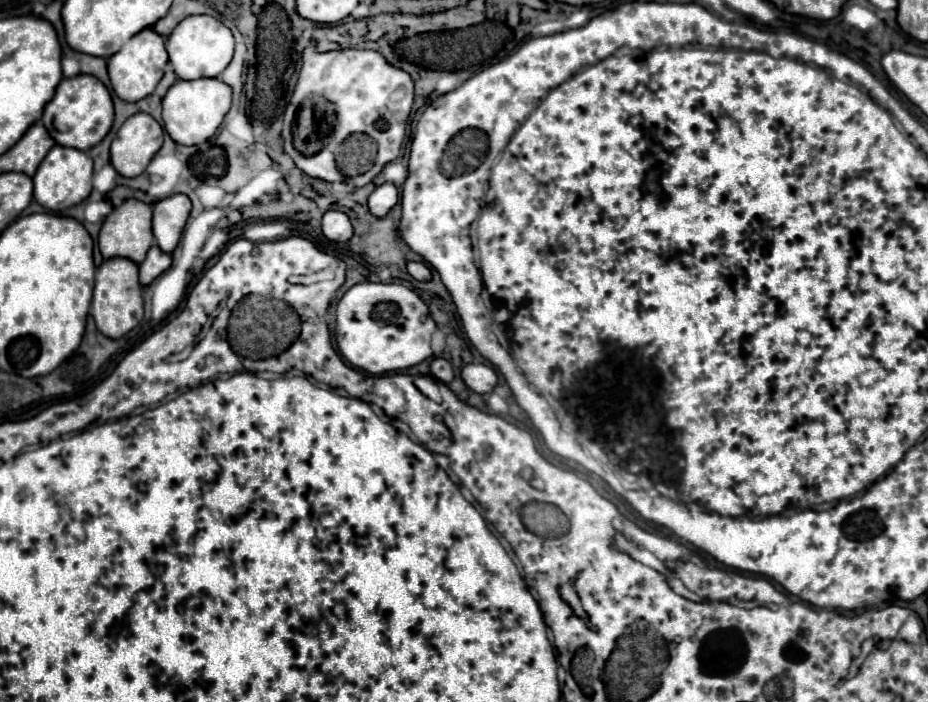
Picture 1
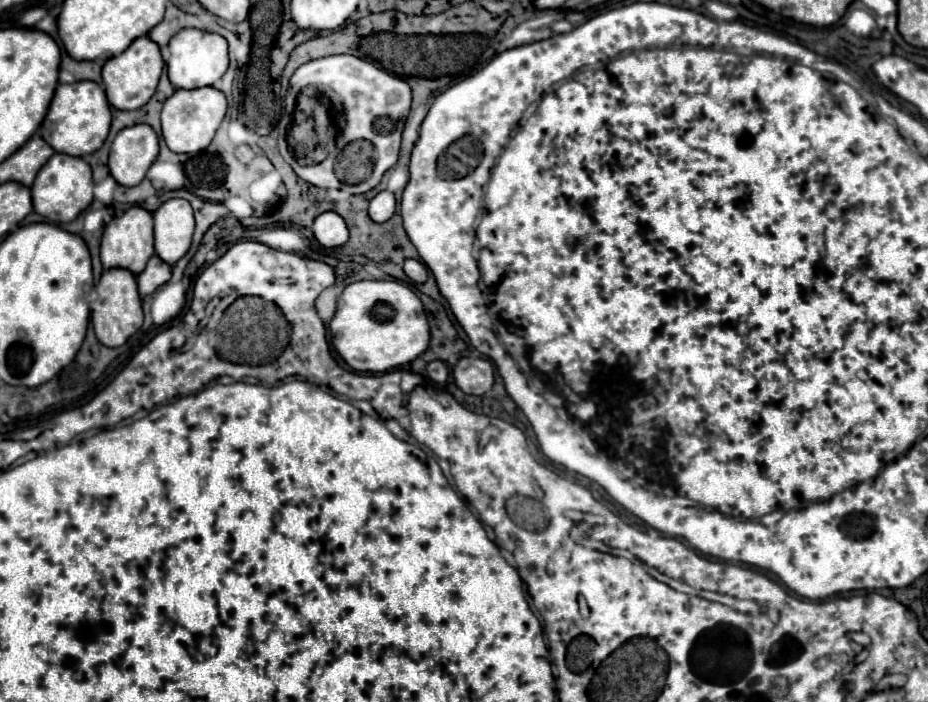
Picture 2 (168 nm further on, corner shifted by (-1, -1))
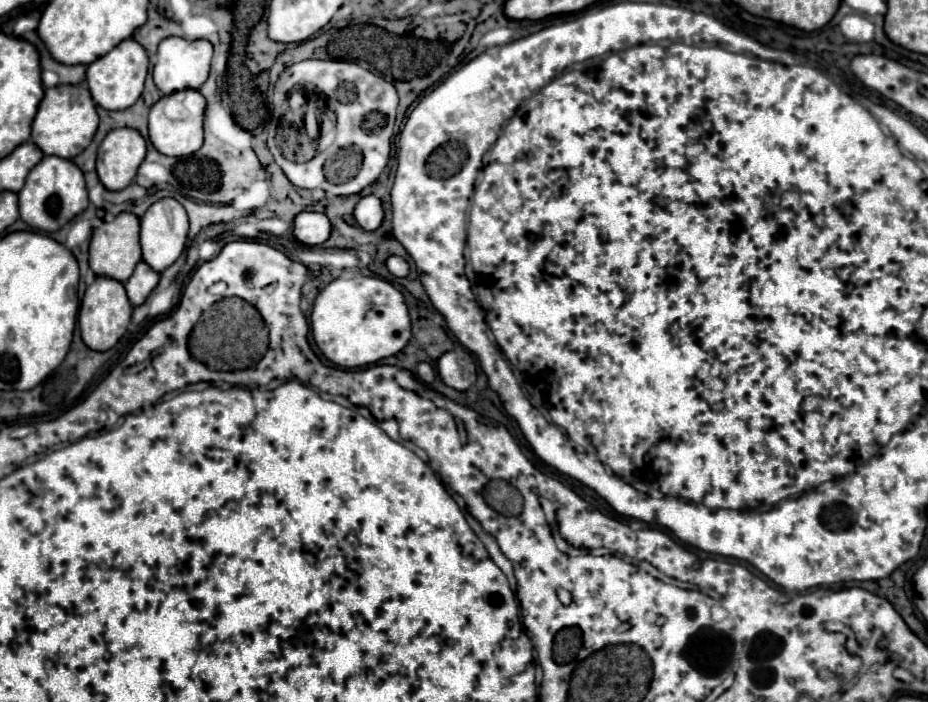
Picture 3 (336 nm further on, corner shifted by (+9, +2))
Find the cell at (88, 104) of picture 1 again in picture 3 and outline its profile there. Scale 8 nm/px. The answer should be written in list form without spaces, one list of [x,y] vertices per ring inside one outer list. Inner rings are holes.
[[[87,83],[47,87],[45,97],[39,103],[39,111],[33,119],[31,141],[45,155],[57,155],[57,157],[63,157],[63,159],[73,159],[91,143],[91,139],[97,131],[97,123],[99,123],[97,107],[95,107],[95,101],[89,93]]]

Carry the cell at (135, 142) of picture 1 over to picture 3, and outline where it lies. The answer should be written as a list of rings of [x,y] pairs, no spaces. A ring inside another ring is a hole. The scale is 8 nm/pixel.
[[[121,127],[107,133],[99,145],[97,173],[105,189],[121,191],[137,175],[147,153],[147,143],[137,129]]]

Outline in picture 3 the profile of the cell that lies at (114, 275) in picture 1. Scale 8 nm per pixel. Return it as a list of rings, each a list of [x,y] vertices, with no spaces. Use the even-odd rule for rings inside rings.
[[[95,277],[95,281],[87,287],[79,309],[79,329],[85,345],[93,351],[111,349],[127,331],[131,313],[133,313],[133,305],[127,299],[123,283],[109,281],[109,277]]]

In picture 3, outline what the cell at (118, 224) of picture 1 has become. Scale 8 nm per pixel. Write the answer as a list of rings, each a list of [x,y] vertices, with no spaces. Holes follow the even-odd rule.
[[[119,213],[113,221],[105,221],[101,227],[93,229],[91,245],[89,245],[89,265],[95,271],[95,275],[111,277],[117,281],[127,281],[135,269],[135,265],[141,261],[141,243],[139,243],[139,217],[133,213]]]

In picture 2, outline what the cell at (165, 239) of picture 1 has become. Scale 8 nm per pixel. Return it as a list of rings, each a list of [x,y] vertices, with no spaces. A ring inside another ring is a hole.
[[[179,198],[167,200],[165,204],[161,204],[157,212],[153,212],[153,218],[155,218],[155,254],[167,264],[175,264],[191,248],[195,230],[191,204]]]

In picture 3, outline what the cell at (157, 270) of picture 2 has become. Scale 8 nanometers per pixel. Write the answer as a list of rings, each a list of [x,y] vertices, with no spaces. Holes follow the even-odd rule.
[[[141,261],[133,275],[129,277],[129,281],[125,281],[125,291],[127,291],[127,297],[133,305],[141,305],[147,295],[155,289],[155,285],[159,283],[159,273],[153,271],[145,261]]]

